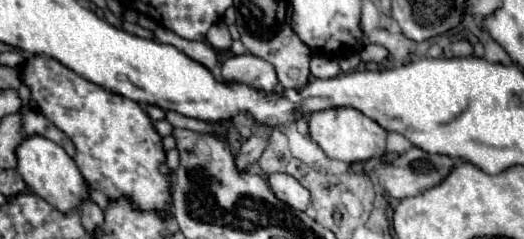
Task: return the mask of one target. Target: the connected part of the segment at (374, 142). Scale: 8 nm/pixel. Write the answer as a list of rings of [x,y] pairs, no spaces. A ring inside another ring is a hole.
[[[337,107],[309,115],[309,137],[319,145],[321,151],[325,151],[327,157],[345,163],[371,159],[373,155],[385,151],[385,129],[353,107]]]

